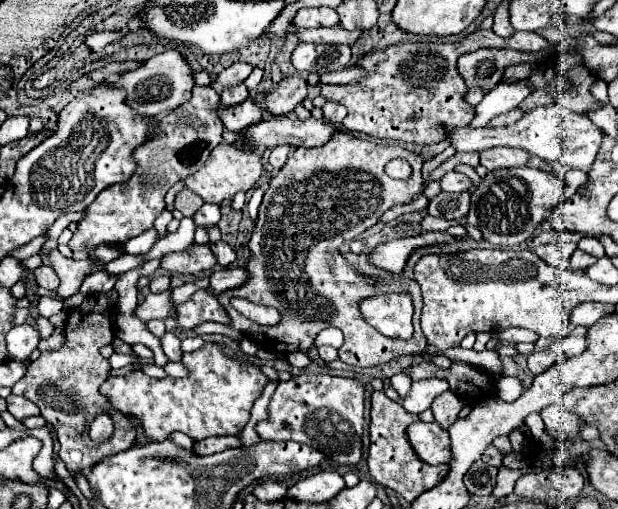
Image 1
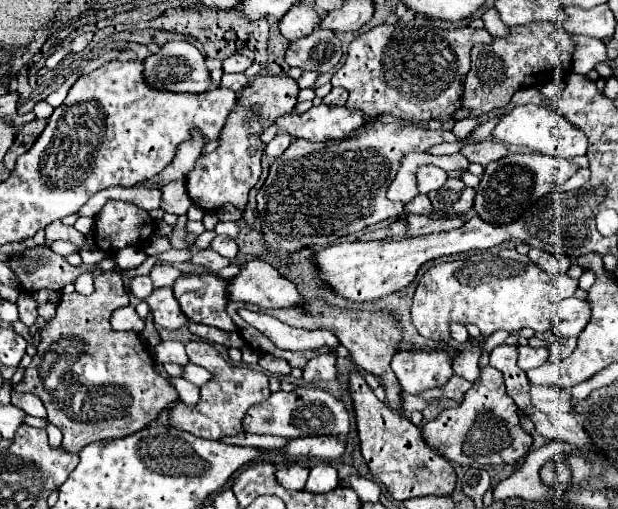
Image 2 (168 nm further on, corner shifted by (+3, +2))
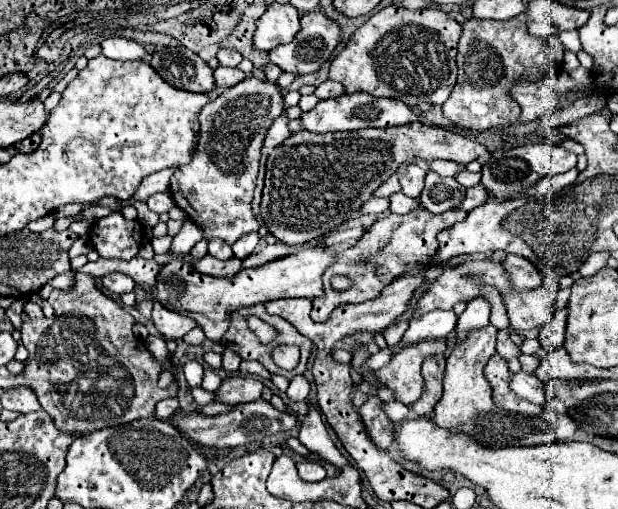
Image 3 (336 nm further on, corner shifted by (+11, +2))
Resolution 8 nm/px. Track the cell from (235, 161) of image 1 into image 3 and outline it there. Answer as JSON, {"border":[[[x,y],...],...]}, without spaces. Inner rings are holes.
{"border":[[[246,77],[220,93],[200,111],[200,139],[196,155],[170,179],[170,195],[180,209],[204,231],[204,239],[220,237],[228,245],[244,233],[258,231],[250,203],[256,187],[264,135],[284,111],[284,95],[276,83]]]}

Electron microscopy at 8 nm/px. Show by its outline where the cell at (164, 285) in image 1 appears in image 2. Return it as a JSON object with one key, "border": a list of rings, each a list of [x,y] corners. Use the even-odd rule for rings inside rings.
{"border":[[[132,277],[130,281],[128,281],[128,289],[130,289],[130,293],[134,295],[134,297],[138,297],[138,299],[146,299],[150,293],[152,293],[152,281],[150,281],[150,277]]]}

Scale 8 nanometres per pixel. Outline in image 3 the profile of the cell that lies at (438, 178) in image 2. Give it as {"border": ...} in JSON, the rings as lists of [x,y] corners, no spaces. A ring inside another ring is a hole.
{"border":[[[408,165],[404,175],[400,177],[400,185],[402,185],[402,193],[408,197],[420,197],[422,189],[424,189],[424,179],[426,179],[426,169],[420,165]]]}

